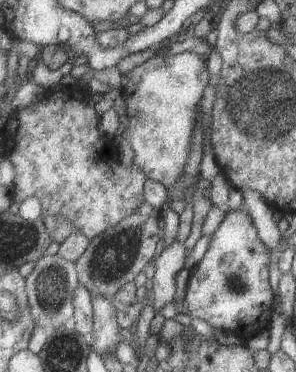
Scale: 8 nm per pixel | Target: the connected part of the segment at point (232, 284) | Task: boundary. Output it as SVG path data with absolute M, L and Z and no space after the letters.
M236 202L234 208L224 212L207 250L188 272L181 313L203 319L210 327L230 331L245 341L259 335L268 330L274 304L268 267L268 249L261 243L245 204Z

